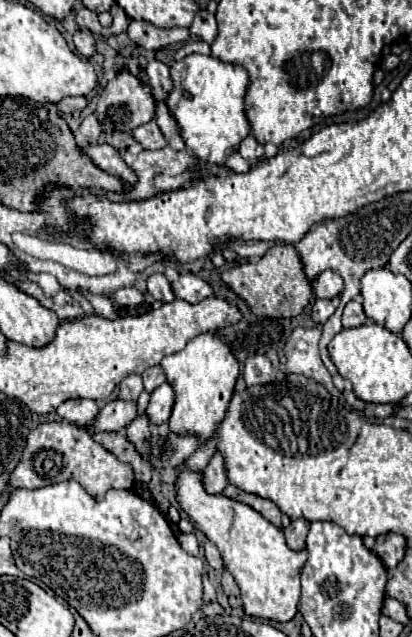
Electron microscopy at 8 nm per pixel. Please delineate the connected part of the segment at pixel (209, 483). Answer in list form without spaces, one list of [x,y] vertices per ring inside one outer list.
[[[214,454],[208,466],[202,470],[202,484],[208,494],[220,494],[226,488],[228,480],[224,478],[224,460],[220,454]]]

